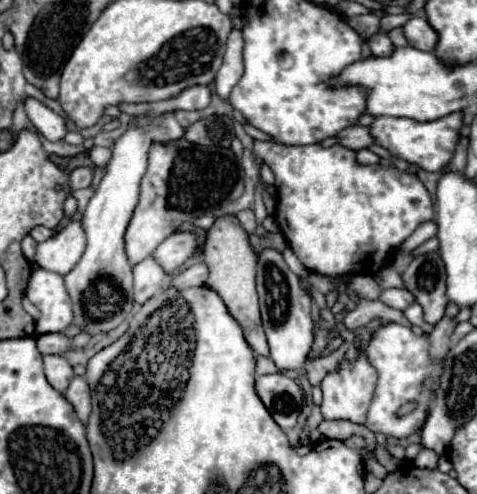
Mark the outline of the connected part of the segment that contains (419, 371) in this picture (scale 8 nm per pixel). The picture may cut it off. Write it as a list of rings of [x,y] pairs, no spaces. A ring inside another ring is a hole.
[[[388,322],[386,326],[378,328],[368,344],[366,350],[368,362],[376,368],[378,372],[378,382],[374,390],[374,398],[370,402],[366,426],[372,432],[382,432],[392,438],[408,438],[410,434],[418,432],[428,416],[428,406],[434,398],[434,390],[426,386],[428,380],[438,382],[442,374],[442,362],[434,360],[430,356],[430,342],[428,334],[414,334],[410,328]],[[408,402],[416,402],[414,410],[404,416],[396,416],[396,412],[406,406]]]

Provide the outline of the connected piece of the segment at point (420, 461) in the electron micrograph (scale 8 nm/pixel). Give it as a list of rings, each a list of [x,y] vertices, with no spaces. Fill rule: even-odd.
[[[424,448],[424,450],[420,450],[420,454],[416,456],[414,464],[416,464],[418,468],[434,470],[434,468],[438,466],[438,454],[436,454],[436,452],[432,452],[432,450],[428,450],[428,448]]]

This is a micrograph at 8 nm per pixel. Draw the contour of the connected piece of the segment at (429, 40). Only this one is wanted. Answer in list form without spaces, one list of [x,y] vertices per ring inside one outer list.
[[[418,16],[410,18],[404,24],[404,34],[406,34],[406,40],[410,46],[424,50],[424,52],[432,52],[438,42],[436,30],[432,30],[432,26],[428,24],[426,18],[418,18]]]

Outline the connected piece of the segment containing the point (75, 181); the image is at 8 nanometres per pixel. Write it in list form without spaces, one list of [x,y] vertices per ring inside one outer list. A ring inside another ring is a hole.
[[[76,168],[70,174],[70,188],[72,190],[80,190],[80,188],[88,188],[92,184],[92,176],[94,172],[90,168]]]

